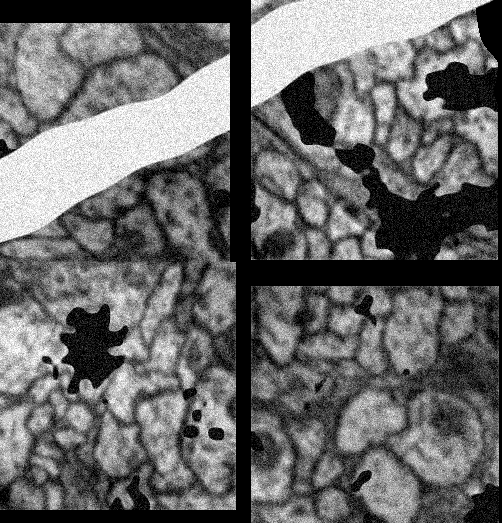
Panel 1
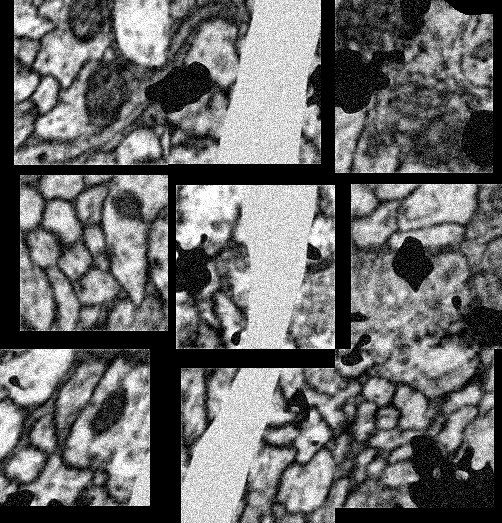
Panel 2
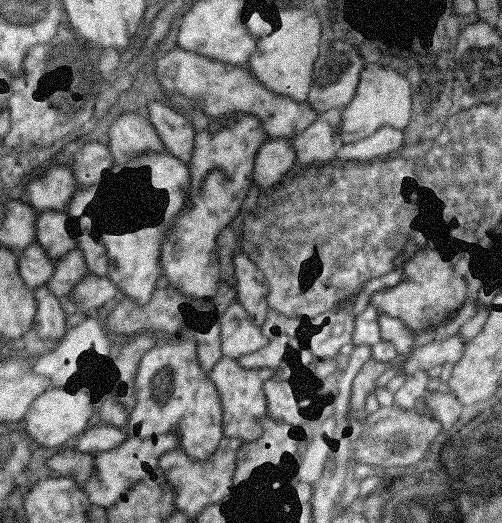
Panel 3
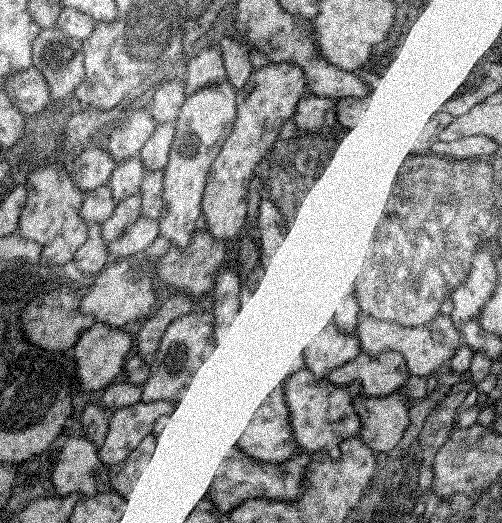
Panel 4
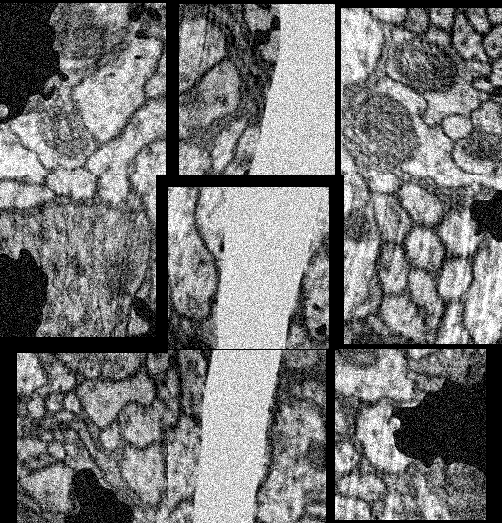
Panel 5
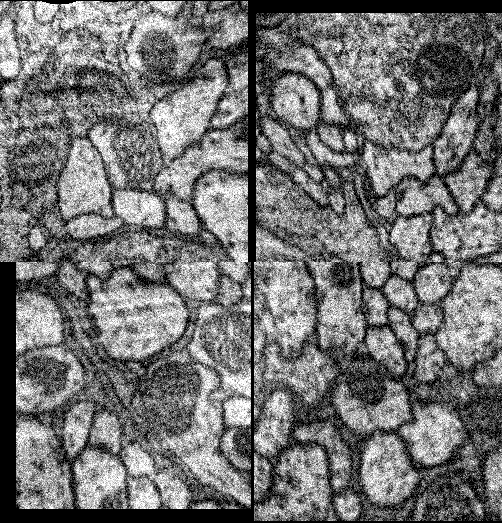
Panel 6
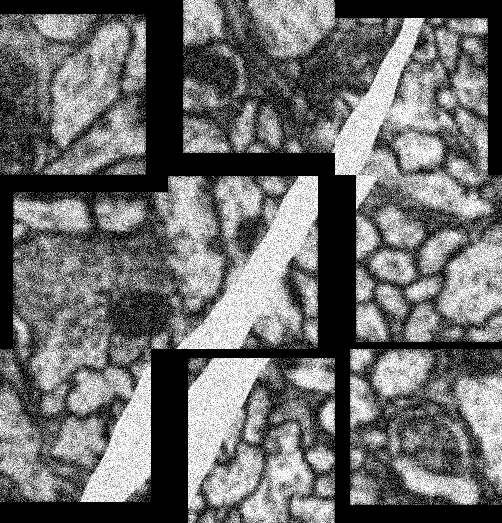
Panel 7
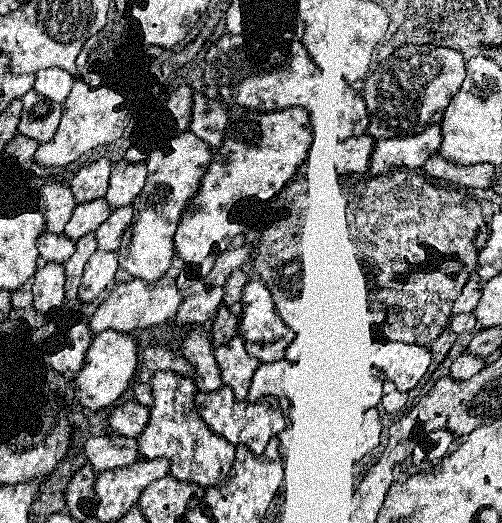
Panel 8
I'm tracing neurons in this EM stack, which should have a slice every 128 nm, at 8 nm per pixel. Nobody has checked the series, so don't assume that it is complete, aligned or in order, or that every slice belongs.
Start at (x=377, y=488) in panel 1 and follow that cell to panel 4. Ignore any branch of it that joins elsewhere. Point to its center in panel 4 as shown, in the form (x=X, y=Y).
(x=98, y=356)

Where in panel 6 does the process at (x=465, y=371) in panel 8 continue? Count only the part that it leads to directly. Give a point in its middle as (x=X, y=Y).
(x=337, y=200)

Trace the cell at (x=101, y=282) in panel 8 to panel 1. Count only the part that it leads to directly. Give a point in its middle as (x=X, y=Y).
(x=324, y=346)

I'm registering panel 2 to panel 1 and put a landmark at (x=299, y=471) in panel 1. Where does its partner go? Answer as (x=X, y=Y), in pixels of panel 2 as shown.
(x=65, y=430)

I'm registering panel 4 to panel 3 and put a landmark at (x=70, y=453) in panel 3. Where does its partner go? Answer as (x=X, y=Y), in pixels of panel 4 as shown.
(x=97, y=413)

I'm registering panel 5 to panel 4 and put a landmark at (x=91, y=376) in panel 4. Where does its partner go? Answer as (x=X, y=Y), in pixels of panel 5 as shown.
(x=401, y=471)

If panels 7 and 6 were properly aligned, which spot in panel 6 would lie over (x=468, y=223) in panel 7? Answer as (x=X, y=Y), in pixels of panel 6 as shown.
(x=223, y=494)

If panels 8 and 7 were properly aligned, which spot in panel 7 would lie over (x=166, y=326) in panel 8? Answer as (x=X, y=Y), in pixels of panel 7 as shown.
(x=282, y=385)

